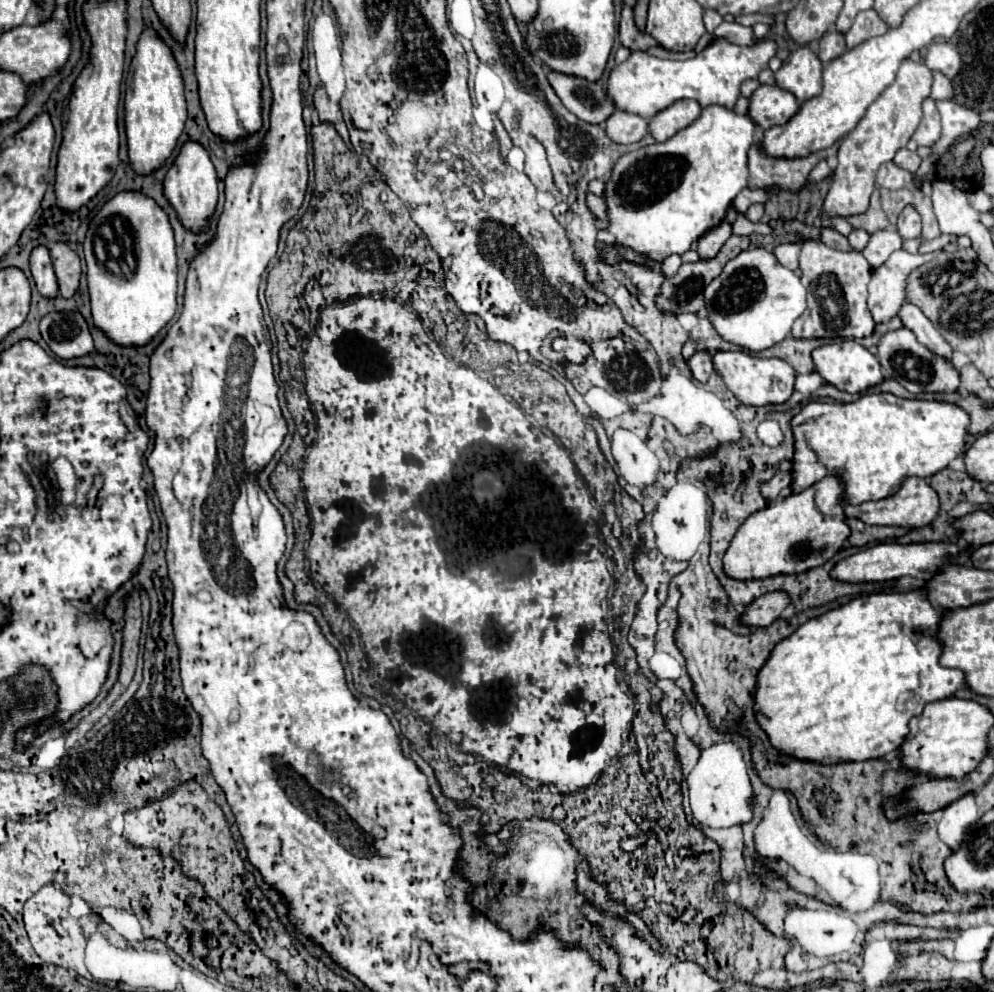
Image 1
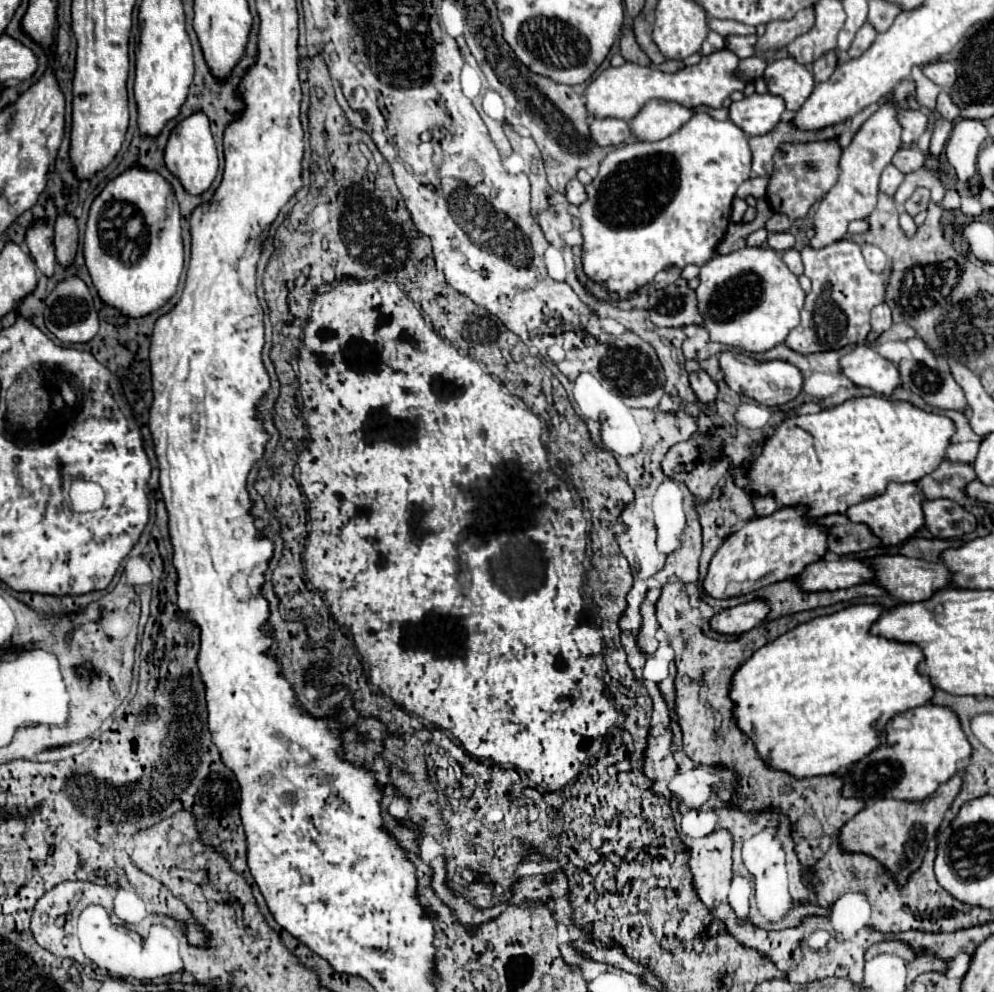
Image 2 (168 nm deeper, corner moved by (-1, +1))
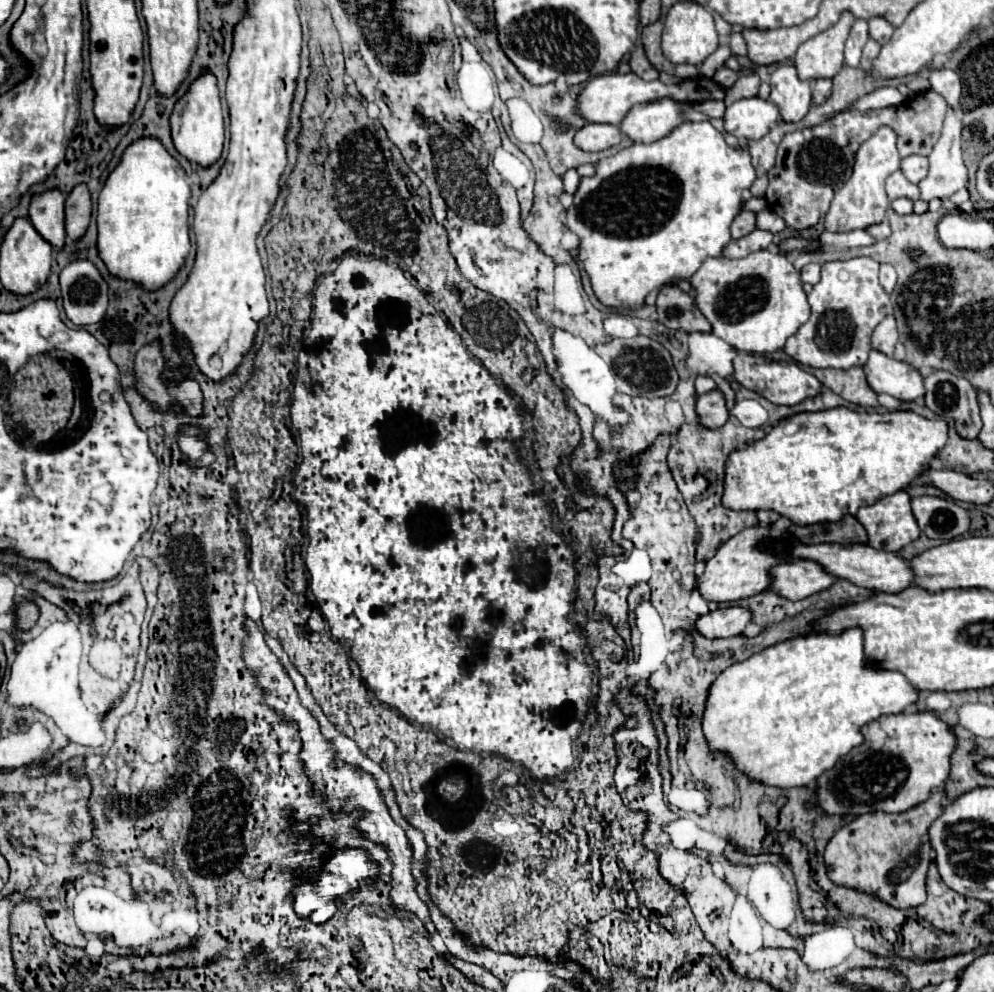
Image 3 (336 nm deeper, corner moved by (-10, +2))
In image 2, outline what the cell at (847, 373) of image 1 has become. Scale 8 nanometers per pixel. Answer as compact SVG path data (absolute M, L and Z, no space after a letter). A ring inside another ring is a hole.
M865 343L855 345L849 353L839 359L841 373L859 387L869 387L879 395L891 395L901 385L897 365L881 357L875 349Z

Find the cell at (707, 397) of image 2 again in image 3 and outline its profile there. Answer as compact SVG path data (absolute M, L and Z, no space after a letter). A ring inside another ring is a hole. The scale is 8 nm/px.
M712 390L708 394L702 394L696 400L696 414L704 428L720 428L728 420L728 410L724 404L724 396L720 390Z

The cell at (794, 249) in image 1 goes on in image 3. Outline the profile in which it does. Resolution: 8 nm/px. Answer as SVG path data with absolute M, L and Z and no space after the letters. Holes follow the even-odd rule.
M808 264L808 266L804 266L800 278L802 278L802 282L818 284L820 282L820 264Z

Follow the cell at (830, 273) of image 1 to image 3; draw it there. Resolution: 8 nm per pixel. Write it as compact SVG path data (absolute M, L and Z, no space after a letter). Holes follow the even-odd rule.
M854 258L848 262L828 262L822 266L822 280L808 294L812 306L810 320L786 340L782 348L792 360L812 368L864 366L870 354L870 336L874 328L892 314L892 302L878 284L878 262L872 258Z

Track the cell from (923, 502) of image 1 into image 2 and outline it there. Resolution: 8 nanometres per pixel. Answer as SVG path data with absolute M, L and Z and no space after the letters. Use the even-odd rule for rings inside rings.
M891 483L883 495L849 507L845 515L855 523L869 525L883 545L897 545L913 537L925 525L923 501L925 501L925 495L917 487L917 483Z

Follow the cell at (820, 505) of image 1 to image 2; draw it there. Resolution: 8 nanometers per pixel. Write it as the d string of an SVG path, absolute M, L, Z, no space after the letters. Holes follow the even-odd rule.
M795 505L781 507L767 517L749 519L739 531L729 535L729 539L725 539L725 543L713 555L703 589L715 599L739 597L765 585L793 579L807 565L821 561L827 553L829 529L825 525L813 523L807 511L807 505Z

